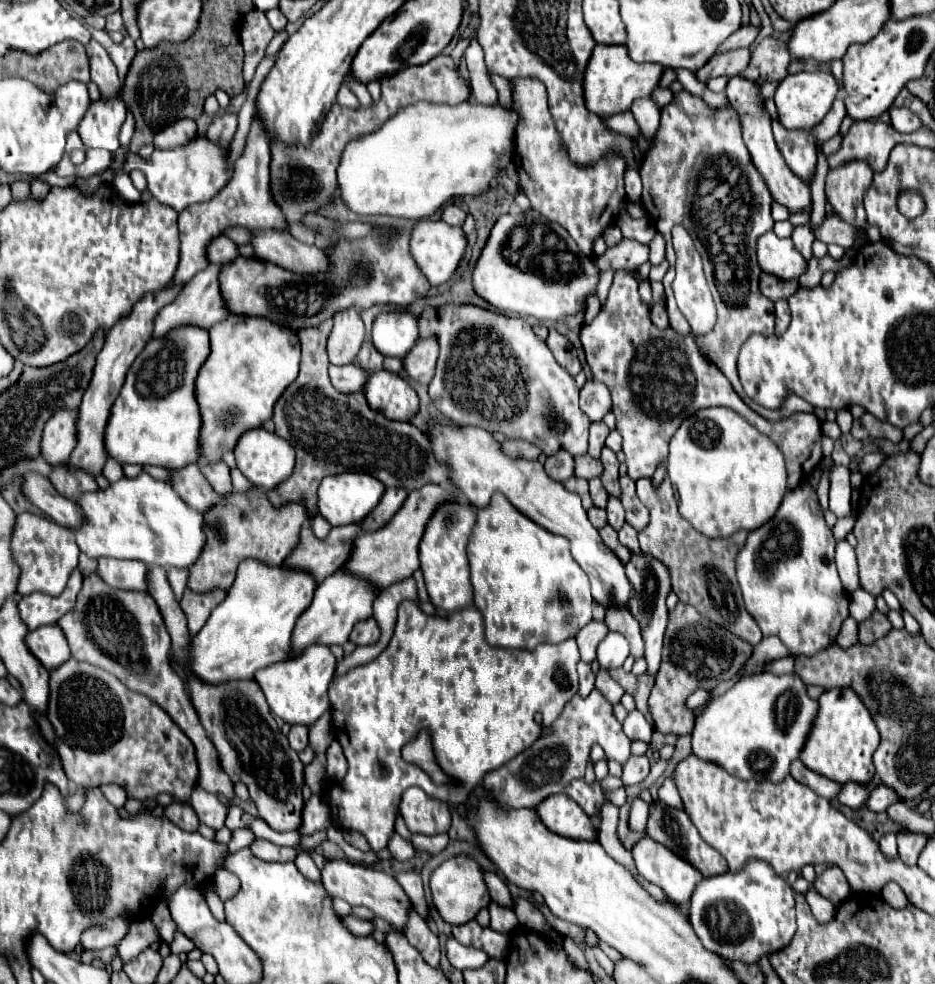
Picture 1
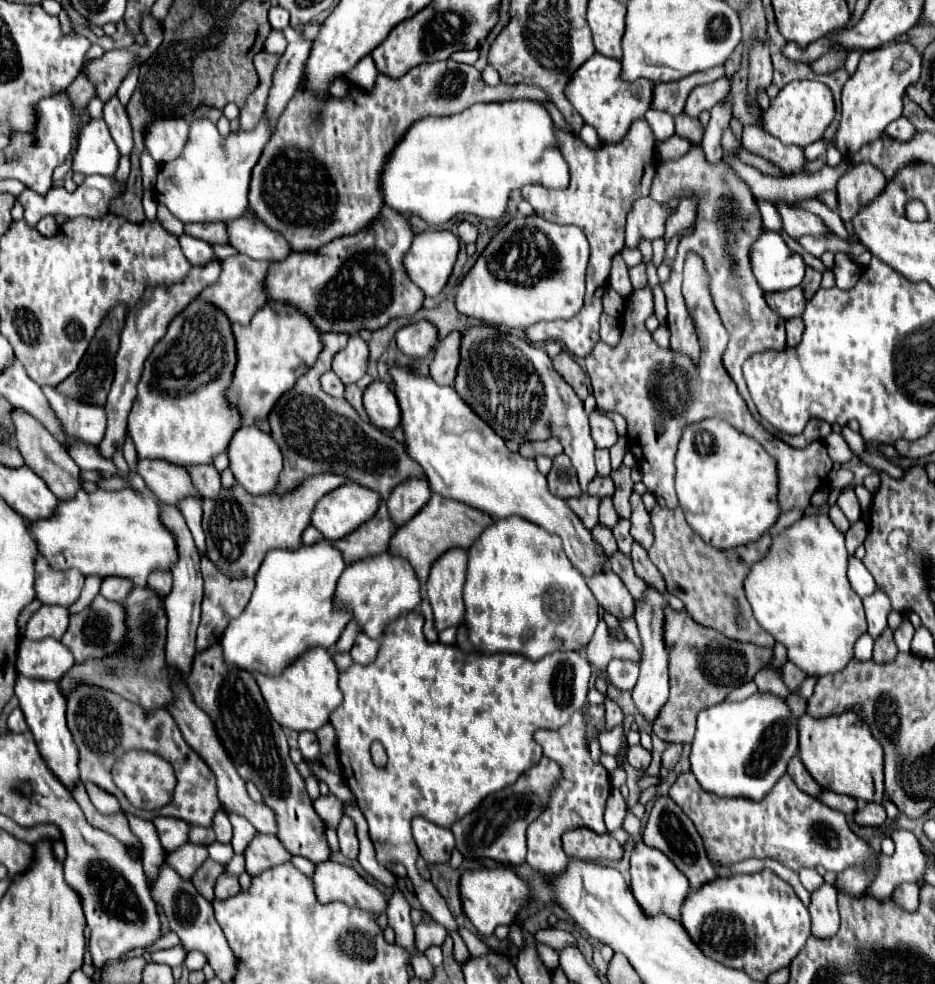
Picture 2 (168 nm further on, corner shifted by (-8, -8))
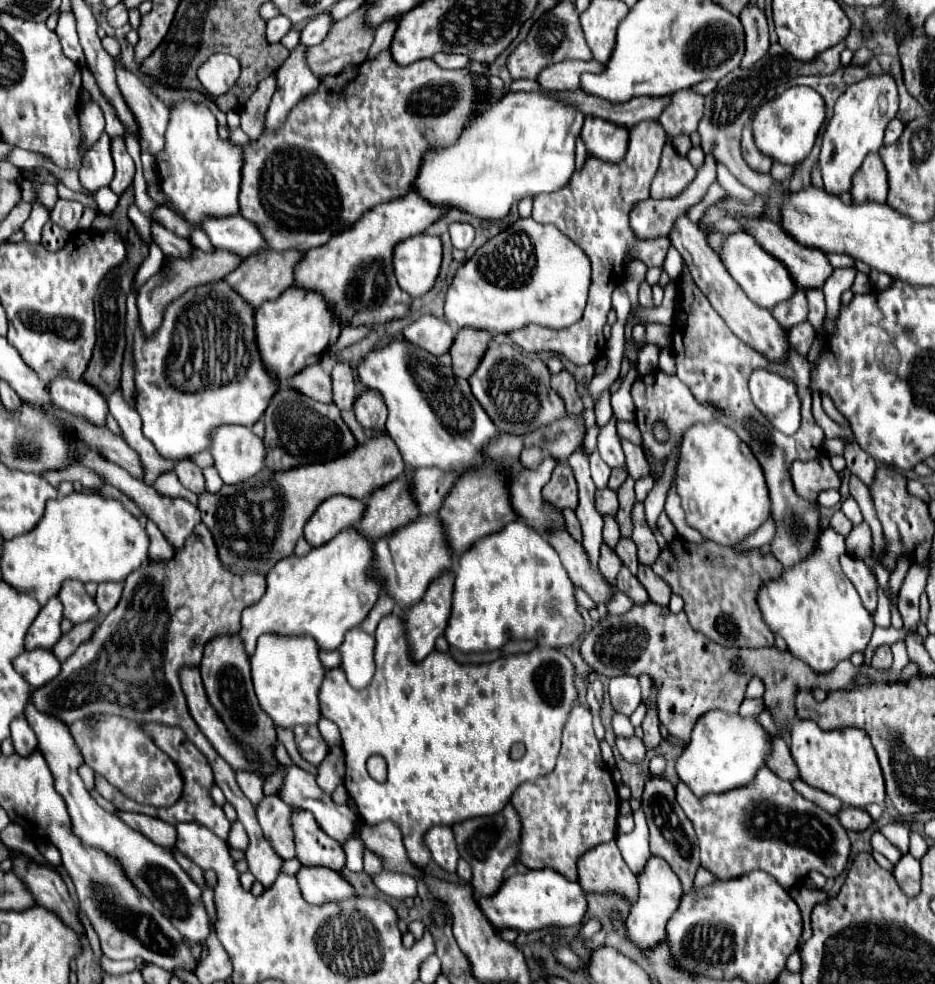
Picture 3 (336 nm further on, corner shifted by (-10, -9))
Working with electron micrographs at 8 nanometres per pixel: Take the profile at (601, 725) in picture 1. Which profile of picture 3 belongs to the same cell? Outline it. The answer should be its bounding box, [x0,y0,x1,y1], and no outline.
[453,805,519,897]

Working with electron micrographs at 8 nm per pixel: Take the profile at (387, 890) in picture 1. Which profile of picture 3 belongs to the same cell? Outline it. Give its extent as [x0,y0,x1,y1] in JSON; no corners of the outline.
[295,867,355,905]

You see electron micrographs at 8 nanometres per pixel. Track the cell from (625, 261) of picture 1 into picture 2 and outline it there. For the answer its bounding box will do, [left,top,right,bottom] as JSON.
[629,264,647,288]

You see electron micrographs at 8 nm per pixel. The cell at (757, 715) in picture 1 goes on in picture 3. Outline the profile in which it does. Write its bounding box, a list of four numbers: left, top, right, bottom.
[675,711,769,795]

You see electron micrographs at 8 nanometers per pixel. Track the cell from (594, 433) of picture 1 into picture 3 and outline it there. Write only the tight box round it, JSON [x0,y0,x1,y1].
[589,451,611,489]

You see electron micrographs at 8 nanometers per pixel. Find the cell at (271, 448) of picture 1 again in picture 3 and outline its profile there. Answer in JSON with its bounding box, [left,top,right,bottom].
[211,425,265,485]

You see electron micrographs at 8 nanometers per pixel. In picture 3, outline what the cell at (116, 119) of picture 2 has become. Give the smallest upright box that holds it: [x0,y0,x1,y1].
[111,139,135,195]

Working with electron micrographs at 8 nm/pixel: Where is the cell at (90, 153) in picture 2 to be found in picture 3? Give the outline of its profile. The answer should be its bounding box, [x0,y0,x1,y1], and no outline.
[79,135,113,193]

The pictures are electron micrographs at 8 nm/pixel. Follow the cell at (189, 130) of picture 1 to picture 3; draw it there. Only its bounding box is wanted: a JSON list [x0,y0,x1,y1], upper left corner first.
[103,37,169,155]

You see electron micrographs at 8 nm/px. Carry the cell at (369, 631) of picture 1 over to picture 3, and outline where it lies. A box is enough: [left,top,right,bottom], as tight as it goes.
[339,627,373,689]

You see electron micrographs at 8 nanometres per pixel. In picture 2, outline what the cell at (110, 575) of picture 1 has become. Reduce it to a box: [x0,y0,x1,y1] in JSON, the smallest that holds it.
[101,576,135,602]

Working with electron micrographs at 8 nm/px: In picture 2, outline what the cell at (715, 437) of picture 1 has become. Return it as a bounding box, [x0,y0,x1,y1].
[675,418,781,550]

